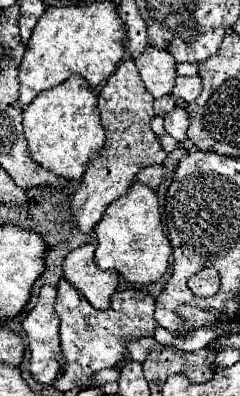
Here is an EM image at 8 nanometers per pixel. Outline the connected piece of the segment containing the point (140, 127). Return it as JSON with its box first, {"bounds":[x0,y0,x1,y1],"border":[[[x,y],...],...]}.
{"bounds":[70,57,166,235],"border":[[[128,57],[120,61],[118,69],[98,93],[98,109],[102,115],[102,127],[106,131],[104,149],[96,159],[90,161],[70,207],[70,221],[78,227],[80,233],[90,235],[94,231],[106,207],[128,193],[132,179],[140,169],[148,165],[160,165],[166,159],[166,151],[160,147],[158,135],[150,129],[150,119],[154,115],[152,103],[154,97],[146,91],[134,59]]]}

